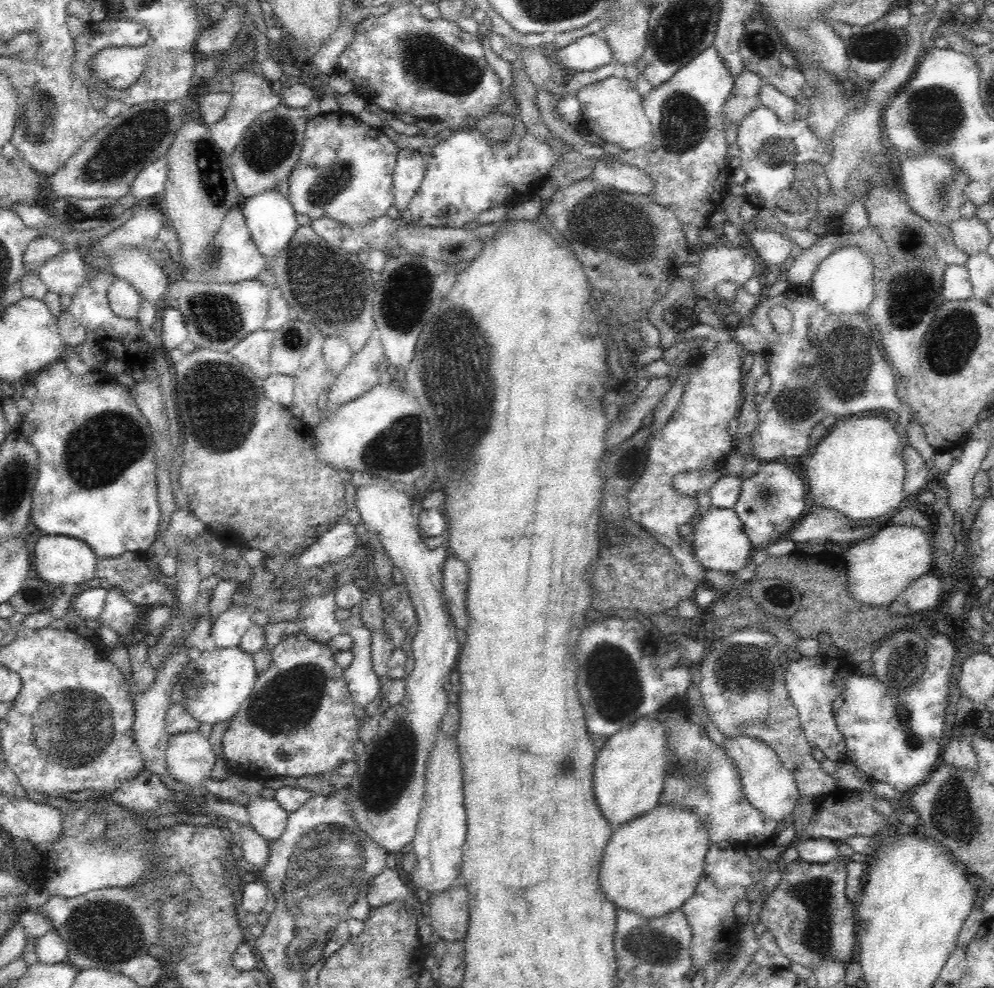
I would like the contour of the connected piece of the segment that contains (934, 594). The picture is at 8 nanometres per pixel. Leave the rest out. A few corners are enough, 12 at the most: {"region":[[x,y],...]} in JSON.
{"region":[[927,573],[898,600],[910,612],[938,605],[940,578]]}

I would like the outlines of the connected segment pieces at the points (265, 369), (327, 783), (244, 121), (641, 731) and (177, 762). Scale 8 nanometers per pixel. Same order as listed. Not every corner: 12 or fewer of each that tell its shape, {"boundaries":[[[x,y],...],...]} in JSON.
{"boundaries":[[[273,333],[245,336],[229,354],[260,380],[271,373]],[[344,761],[324,774],[277,776],[264,786],[277,791],[290,785],[328,796],[353,779],[355,761]],[[266,76],[233,77],[229,112],[209,130],[229,156],[258,116],[281,104]],[[642,717],[595,754],[594,796],[610,824],[659,805],[663,720]],[[198,730],[170,735],[169,776],[194,796],[207,794],[215,765]]]}

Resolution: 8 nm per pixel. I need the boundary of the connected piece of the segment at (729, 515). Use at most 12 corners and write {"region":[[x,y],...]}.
{"region":[[710,506],[689,540],[703,568],[736,573],[752,542],[731,508]]}

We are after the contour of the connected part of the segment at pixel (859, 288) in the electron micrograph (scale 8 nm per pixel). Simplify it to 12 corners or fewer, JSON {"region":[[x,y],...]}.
{"region":[[858,246],[837,248],[812,276],[832,316],[864,314],[875,266]]}

